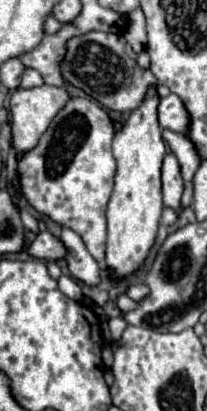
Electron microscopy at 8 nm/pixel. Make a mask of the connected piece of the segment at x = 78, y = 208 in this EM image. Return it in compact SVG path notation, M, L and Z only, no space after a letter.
M76 97L76 99L70 99L58 111L56 119L40 137L38 145L32 151L22 153L22 157L18 159L18 185L22 189L24 199L36 211L50 217L58 225L76 231L96 261L104 261L104 251L106 251L106 205L112 193L114 169L116 169L112 149L110 149L112 137L114 137L114 125L108 111L92 99Z

